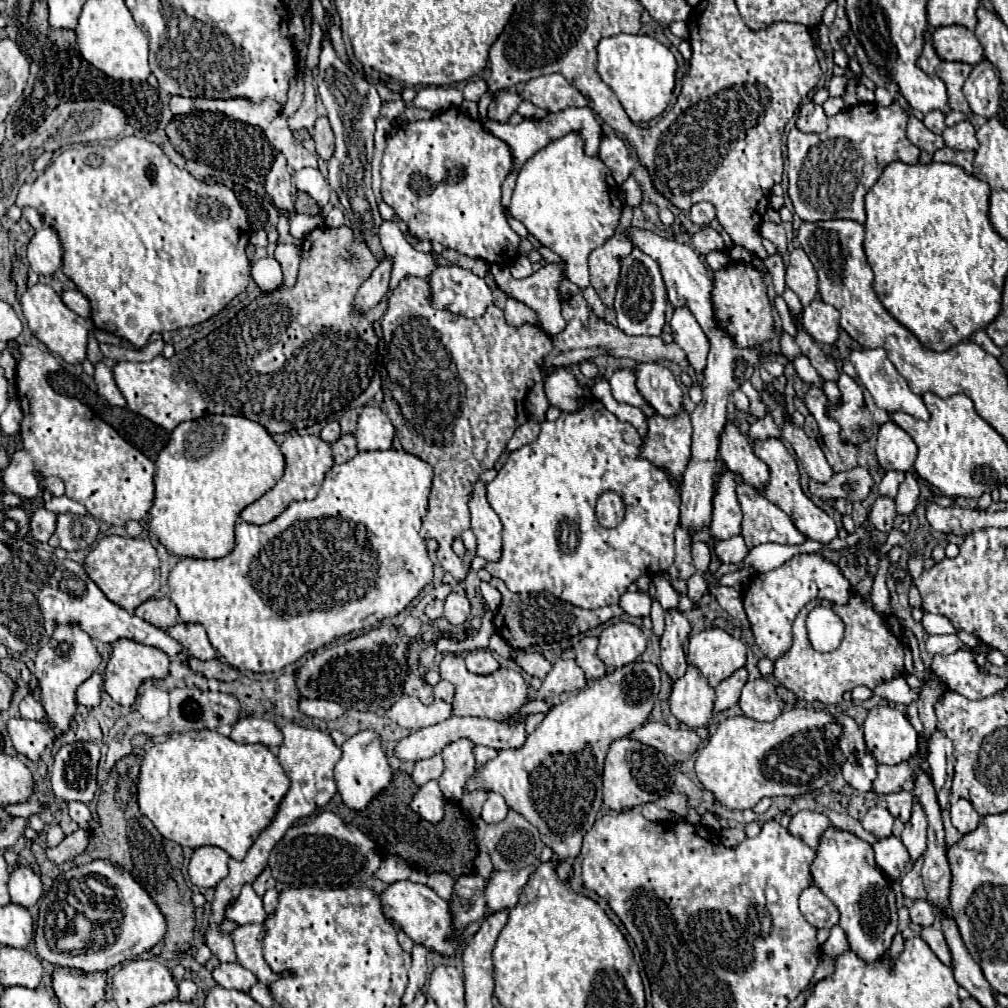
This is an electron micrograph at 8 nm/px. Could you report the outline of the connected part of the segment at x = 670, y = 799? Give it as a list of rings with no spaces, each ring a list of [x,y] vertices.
[[[669,794],[669,796],[665,796],[663,806],[665,806],[667,810],[671,810],[671,812],[681,814],[681,816],[685,816],[685,814],[687,814],[687,808],[689,808],[685,796],[681,796],[681,794]]]

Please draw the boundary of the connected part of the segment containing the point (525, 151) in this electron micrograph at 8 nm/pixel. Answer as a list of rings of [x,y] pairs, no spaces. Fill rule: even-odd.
[[[565,108],[565,110],[559,110],[559,112],[551,112],[547,118],[543,118],[543,120],[523,120],[521,124],[517,124],[517,126],[513,126],[513,124],[503,124],[503,134],[497,134],[497,138],[501,138],[503,142],[507,142],[509,146],[511,146],[511,152],[513,152],[513,158],[515,158],[515,170],[507,176],[507,180],[503,182],[503,198],[501,198],[501,204],[503,204],[503,210],[505,210],[505,214],[507,214],[507,210],[509,210],[509,200],[511,200],[511,194],[513,194],[513,188],[515,188],[515,178],[517,178],[517,172],[519,172],[519,168],[523,166],[523,162],[527,160],[527,158],[531,158],[537,150],[541,150],[543,146],[547,146],[551,140],[555,140],[555,138],[561,138],[561,136],[565,136],[565,134],[569,134],[569,132],[573,132],[573,130],[577,130],[581,136],[583,136],[583,140],[585,140],[585,152],[587,154],[591,154],[591,156],[595,156],[597,154],[597,150],[599,150],[599,142],[601,142],[601,126],[599,126],[599,122],[595,120],[595,116],[593,116],[593,112],[591,112],[591,108]]]

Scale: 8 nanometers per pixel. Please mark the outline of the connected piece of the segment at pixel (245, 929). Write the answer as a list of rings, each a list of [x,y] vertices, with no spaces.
[[[265,922],[237,926],[231,932],[231,936],[233,936],[237,962],[243,968],[251,970],[257,976],[257,980],[263,984],[271,984],[273,980],[277,980],[277,974],[273,974],[273,970],[267,966],[267,962],[263,960],[263,954],[261,954],[263,936],[265,936]]]

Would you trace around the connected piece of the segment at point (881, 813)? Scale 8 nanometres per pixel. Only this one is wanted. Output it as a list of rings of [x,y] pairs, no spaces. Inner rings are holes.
[[[877,804],[865,814],[863,828],[867,832],[871,832],[875,838],[887,838],[887,836],[891,836],[893,822],[895,822],[895,818],[889,814],[889,810],[883,804]]]

